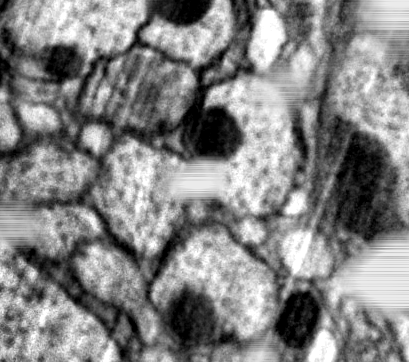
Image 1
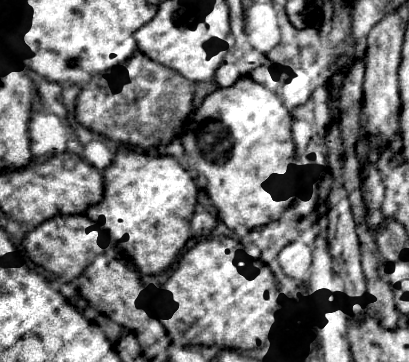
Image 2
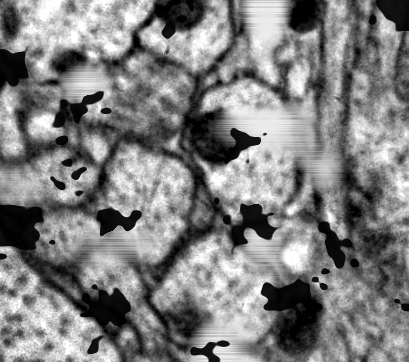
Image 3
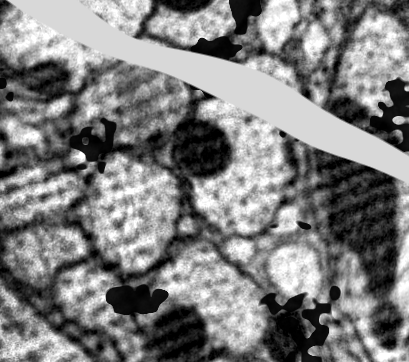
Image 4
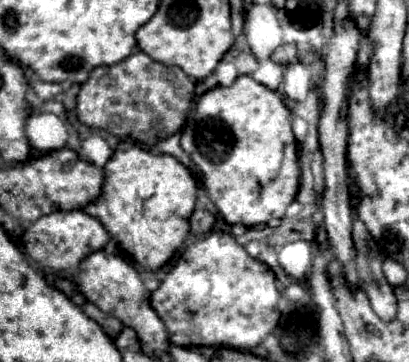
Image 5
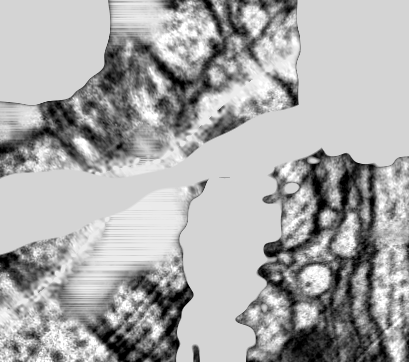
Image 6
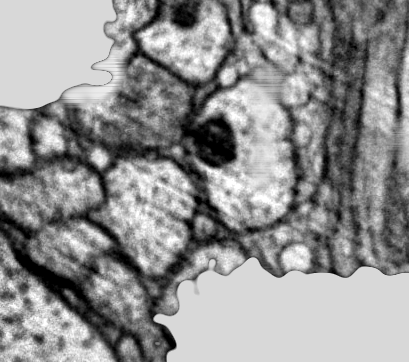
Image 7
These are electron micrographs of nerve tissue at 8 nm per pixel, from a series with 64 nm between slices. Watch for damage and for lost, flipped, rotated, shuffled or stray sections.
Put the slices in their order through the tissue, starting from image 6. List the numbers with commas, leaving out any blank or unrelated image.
6, 7, 2, 5, 3, 1, 4

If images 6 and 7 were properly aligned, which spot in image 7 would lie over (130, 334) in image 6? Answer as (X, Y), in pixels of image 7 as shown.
(111, 315)

